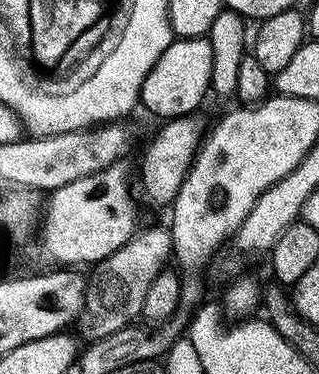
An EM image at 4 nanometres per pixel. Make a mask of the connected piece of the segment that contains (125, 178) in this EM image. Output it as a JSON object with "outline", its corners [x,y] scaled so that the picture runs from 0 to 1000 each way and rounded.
{"outline":[[[373,433],[339,444],[320,460],[304,460],[295,471],[270,471],[251,489],[213,492],[201,503],[166,505],[163,521],[169,524],[160,535],[150,535],[150,553],[138,567],[138,620],[141,631],[129,639],[141,676],[176,684],[182,701],[201,711],[245,711],[232,706],[295,706],[304,709],[310,701],[323,701],[342,693],[345,682],[364,668],[376,668],[382,658],[404,639],[414,639],[420,626],[433,620],[439,596],[433,596],[433,556],[408,537],[408,449],[395,441],[395,433]]]}

